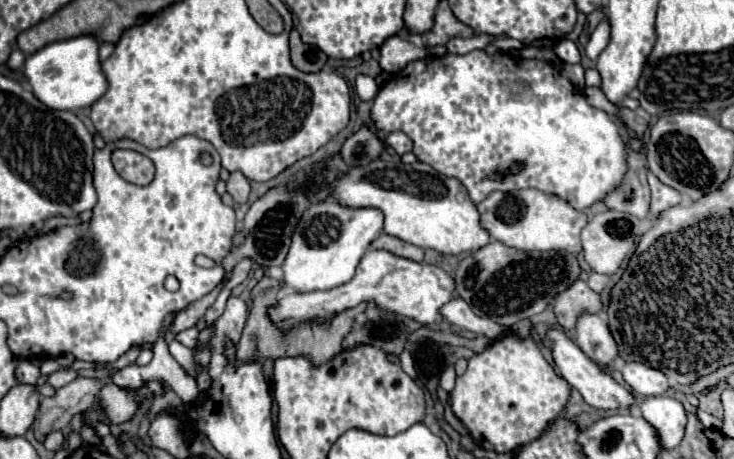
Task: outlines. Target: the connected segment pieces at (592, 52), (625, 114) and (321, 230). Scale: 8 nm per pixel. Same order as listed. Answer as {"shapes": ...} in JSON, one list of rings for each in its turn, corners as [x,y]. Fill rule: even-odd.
{"shapes":[[[[603,19],[590,36],[590,39],[585,47],[587,57],[589,57],[589,59],[597,59],[597,57],[599,57],[599,53],[607,47],[609,37],[611,37],[611,29],[609,29],[607,19]]],[[[641,107],[635,109],[635,111],[629,111],[629,109],[619,109],[621,113],[621,119],[627,123],[629,129],[633,129],[637,135],[643,135],[643,131],[647,129],[647,123],[649,123],[649,113],[643,111]]],[[[337,201],[311,205],[293,233],[293,243],[283,265],[283,285],[297,291],[327,291],[347,283],[355,275],[363,253],[383,231],[379,209],[353,209]]]]}

